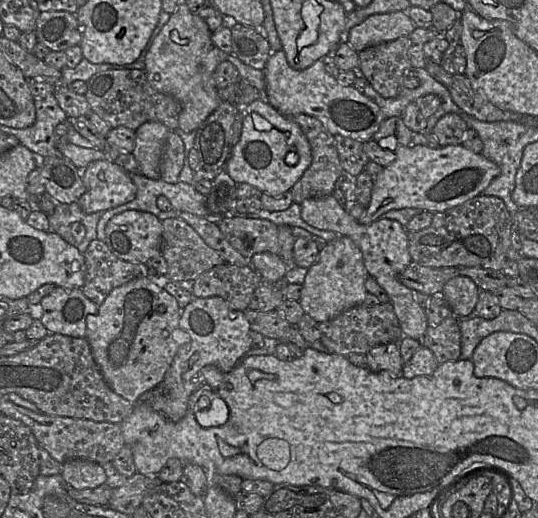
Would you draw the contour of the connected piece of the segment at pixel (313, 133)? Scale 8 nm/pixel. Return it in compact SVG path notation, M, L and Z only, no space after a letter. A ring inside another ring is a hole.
M302 113L287 117L290 117L301 128L309 142L312 156L310 166L290 190L293 202L301 204L306 199L330 196L335 189L337 179L345 173L340 164L334 135L332 135L323 124L313 116Z

